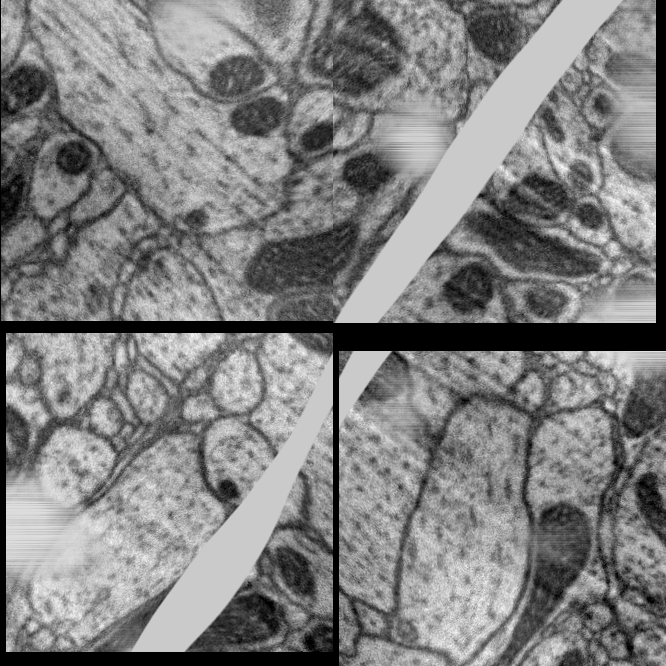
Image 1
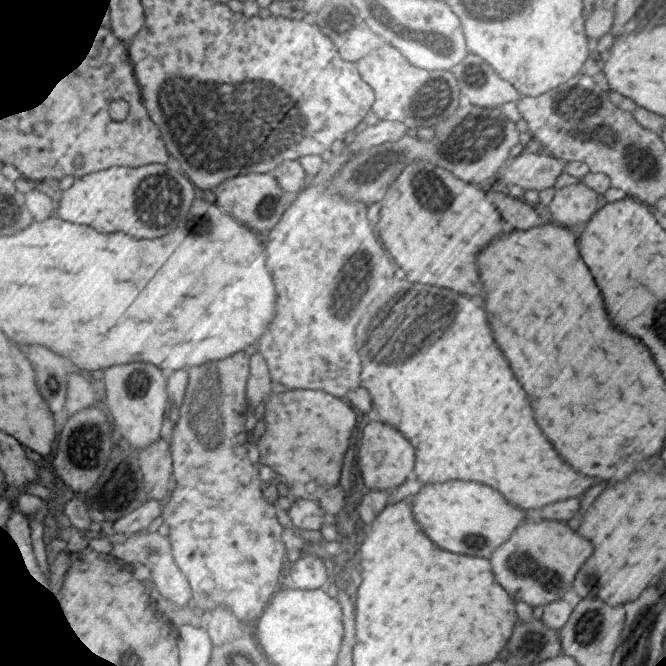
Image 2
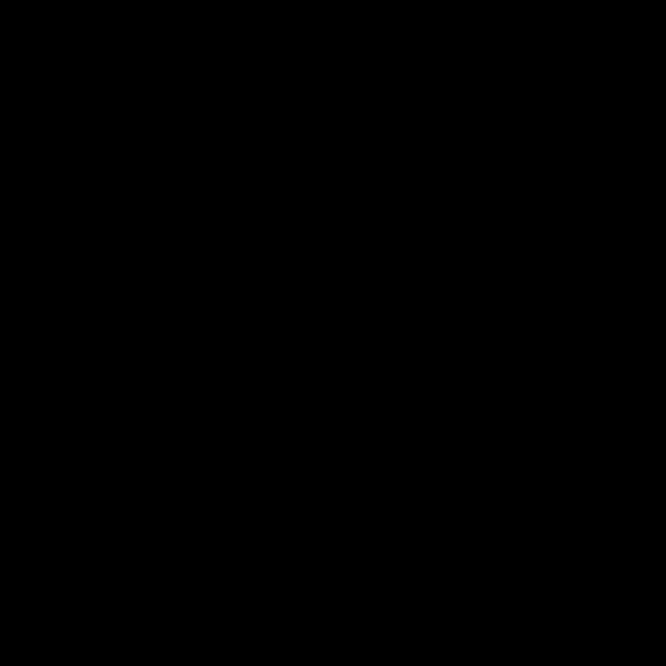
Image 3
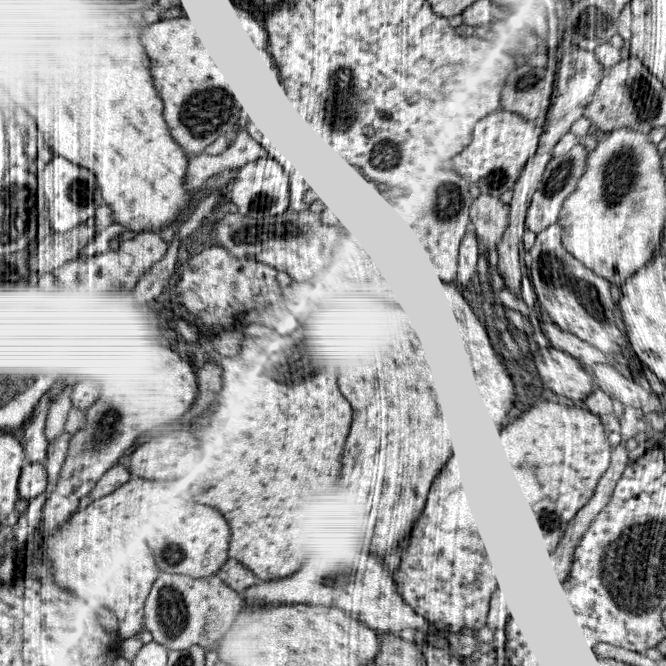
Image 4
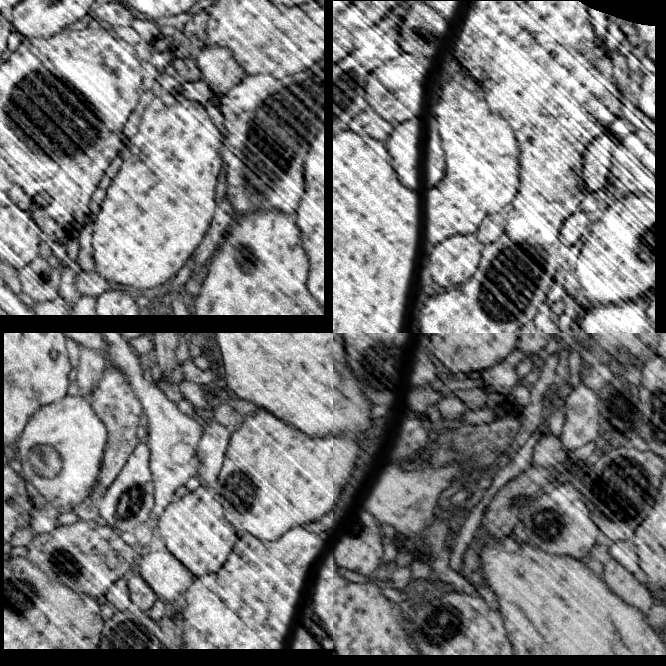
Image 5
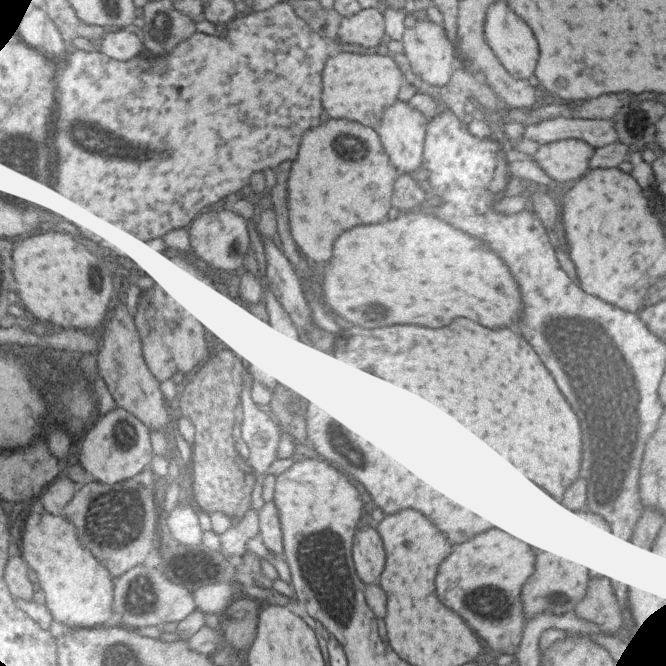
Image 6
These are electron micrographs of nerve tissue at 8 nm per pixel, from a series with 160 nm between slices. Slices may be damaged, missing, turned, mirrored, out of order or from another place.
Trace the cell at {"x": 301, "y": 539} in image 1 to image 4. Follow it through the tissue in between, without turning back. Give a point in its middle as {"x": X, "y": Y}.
{"x": 182, "y": 613}

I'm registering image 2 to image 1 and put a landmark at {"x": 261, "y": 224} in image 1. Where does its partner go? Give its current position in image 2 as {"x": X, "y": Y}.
{"x": 305, "y": 285}

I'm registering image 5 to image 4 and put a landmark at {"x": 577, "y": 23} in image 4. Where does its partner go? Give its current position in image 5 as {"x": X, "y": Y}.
{"x": 145, "y": 644}

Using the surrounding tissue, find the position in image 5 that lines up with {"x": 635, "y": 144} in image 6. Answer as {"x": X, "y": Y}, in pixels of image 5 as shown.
{"x": 55, "y": 254}

